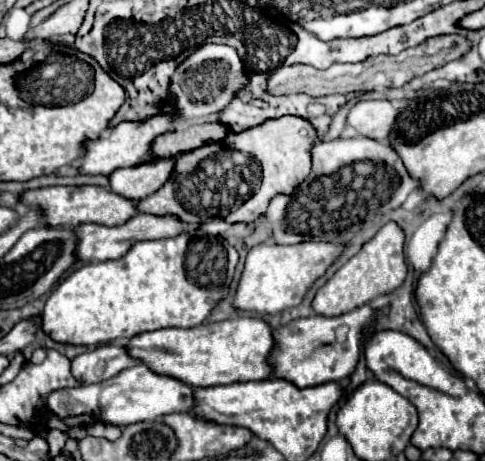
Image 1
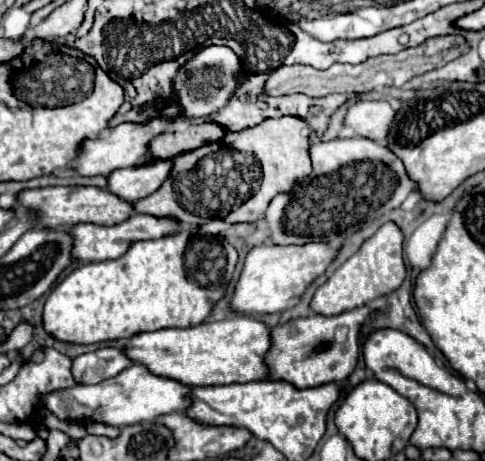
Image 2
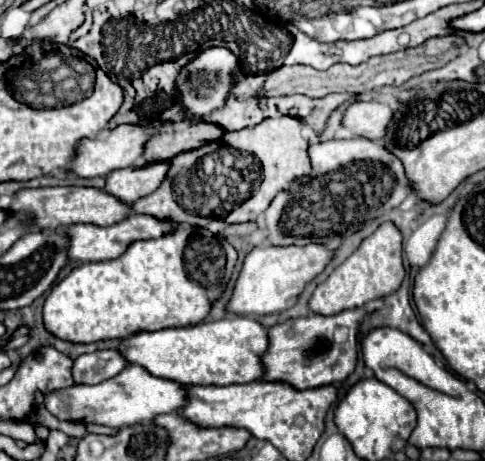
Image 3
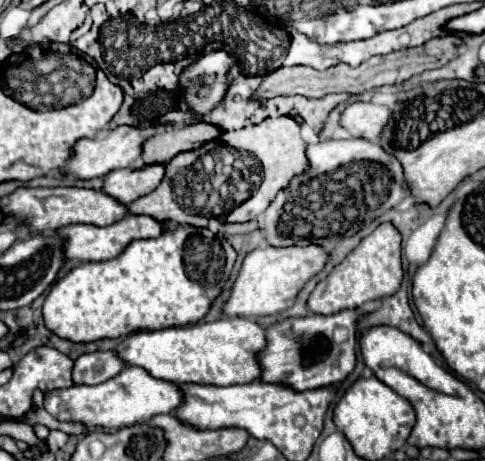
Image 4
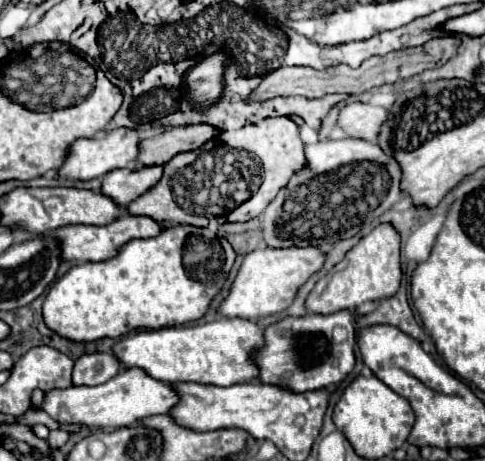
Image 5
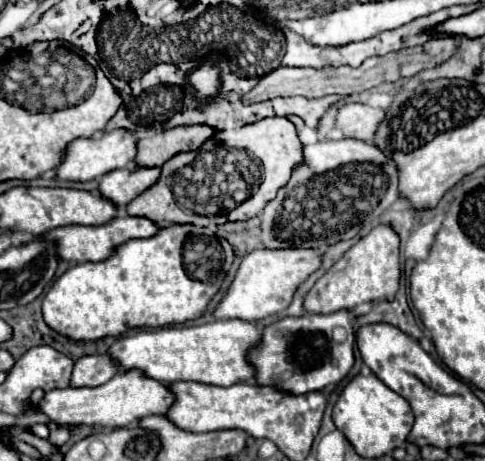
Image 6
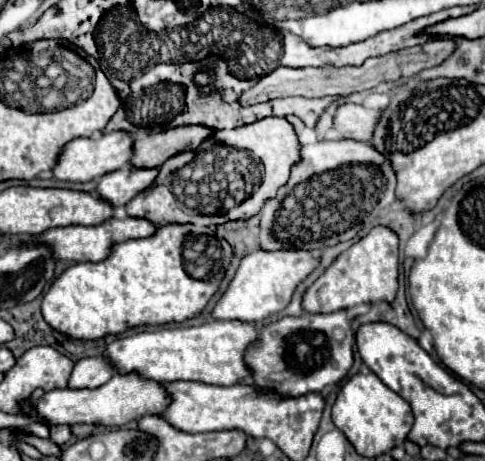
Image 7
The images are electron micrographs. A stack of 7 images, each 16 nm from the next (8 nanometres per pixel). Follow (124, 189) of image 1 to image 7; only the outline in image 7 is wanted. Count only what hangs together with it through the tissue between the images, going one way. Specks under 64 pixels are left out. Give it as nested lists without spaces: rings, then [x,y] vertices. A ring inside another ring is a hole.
[[[124,166],[116,172],[104,174],[102,182],[96,184],[96,196],[110,206],[124,206],[136,192],[142,192],[152,184],[152,176],[156,176],[156,168],[152,172],[148,170],[132,170],[130,166]]]

